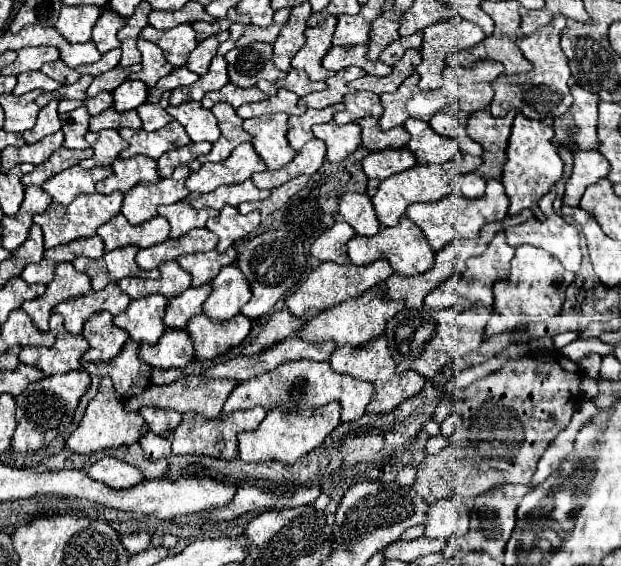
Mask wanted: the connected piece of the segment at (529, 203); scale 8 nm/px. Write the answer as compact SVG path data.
M517 115L511 139L507 147L507 163L503 167L503 185L507 191L507 197L511 201L509 215L517 215L523 209L531 209L537 219L543 219L543 213L539 211L539 199L551 191L551 187L561 179L563 173L563 161L557 155L557 147L553 145L553 127L545 125L537 119L527 119L525 115Z

